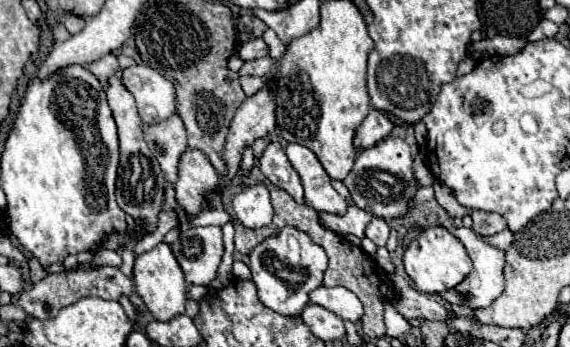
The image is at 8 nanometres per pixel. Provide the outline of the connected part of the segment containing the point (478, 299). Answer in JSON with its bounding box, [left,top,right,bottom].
[445,226,505,308]

